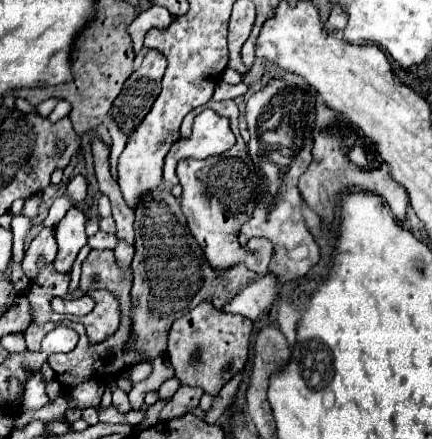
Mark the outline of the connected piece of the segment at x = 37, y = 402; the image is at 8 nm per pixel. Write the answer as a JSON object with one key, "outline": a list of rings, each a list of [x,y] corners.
{"outline":[[[41,371],[29,373],[27,379],[27,393],[25,393],[25,409],[41,409],[49,397],[45,395],[45,383],[41,379]]]}

